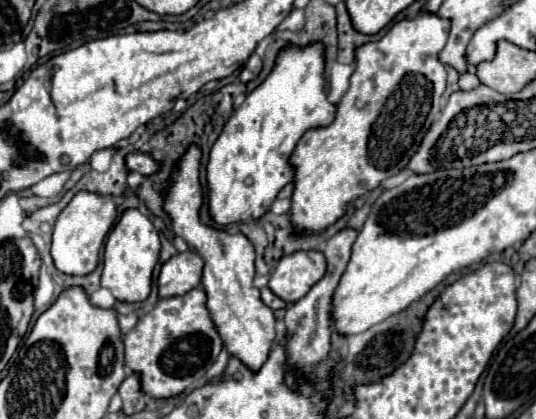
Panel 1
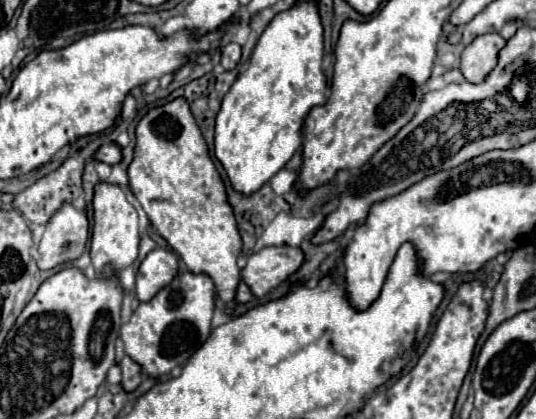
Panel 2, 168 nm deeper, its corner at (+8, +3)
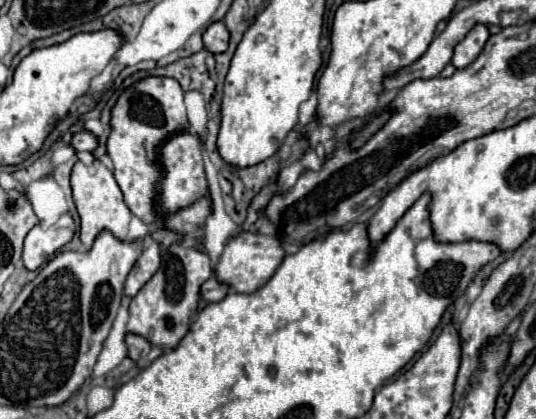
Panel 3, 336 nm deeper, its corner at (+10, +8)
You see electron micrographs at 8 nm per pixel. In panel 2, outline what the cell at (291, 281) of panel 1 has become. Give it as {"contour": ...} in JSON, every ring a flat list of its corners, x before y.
{"contour":[[273,245,253,251,247,265,241,269,241,279,249,285,251,293,261,299,267,291,285,281,303,263,303,251,289,245]]}

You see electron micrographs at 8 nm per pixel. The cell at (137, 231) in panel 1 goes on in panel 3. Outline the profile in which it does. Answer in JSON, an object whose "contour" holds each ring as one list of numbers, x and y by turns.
{"contour":[[95,160,93,168,87,168,83,162,77,162,71,172,71,188,73,188,77,212,81,216,81,242,87,250,93,246,93,240,101,232,111,232,113,236,117,236,117,240,127,240,131,210,123,200,123,194,117,186,115,176,99,160]]}

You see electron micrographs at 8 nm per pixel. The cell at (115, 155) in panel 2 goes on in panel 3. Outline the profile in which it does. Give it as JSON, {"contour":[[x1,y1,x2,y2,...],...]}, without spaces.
{"contour":[[83,130,83,132,77,132,77,134,73,136,71,146,73,146,77,152,93,152,93,150,99,146,99,142,97,142,97,138,95,138,91,132]]}

